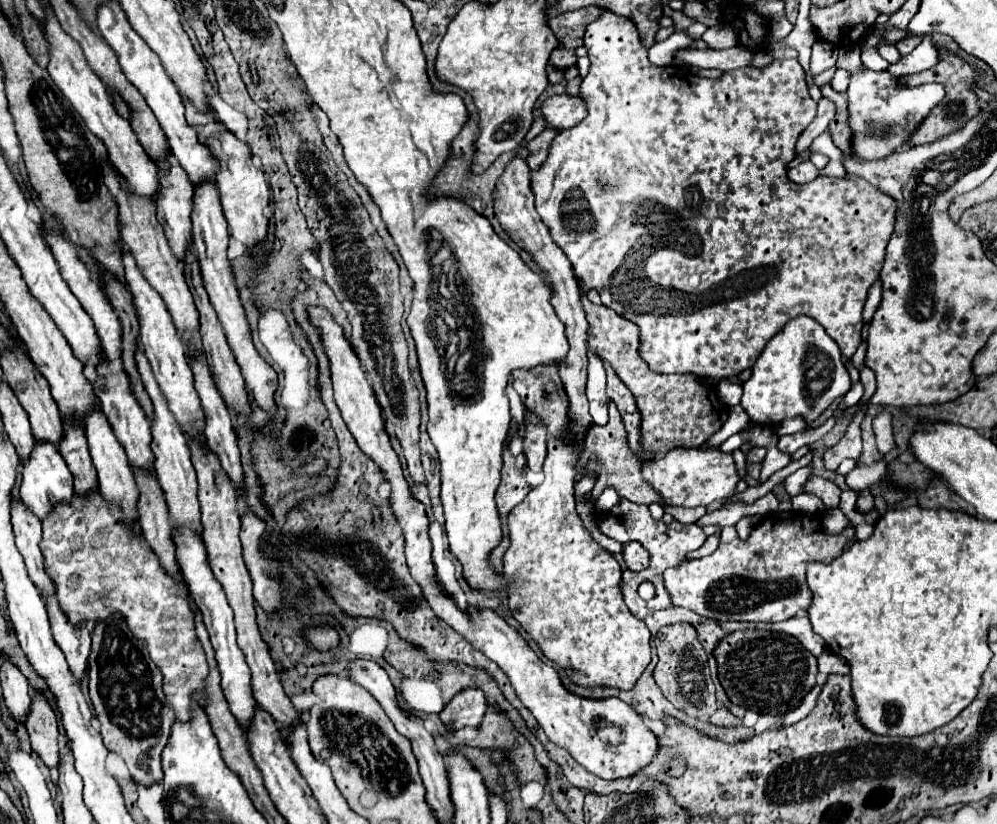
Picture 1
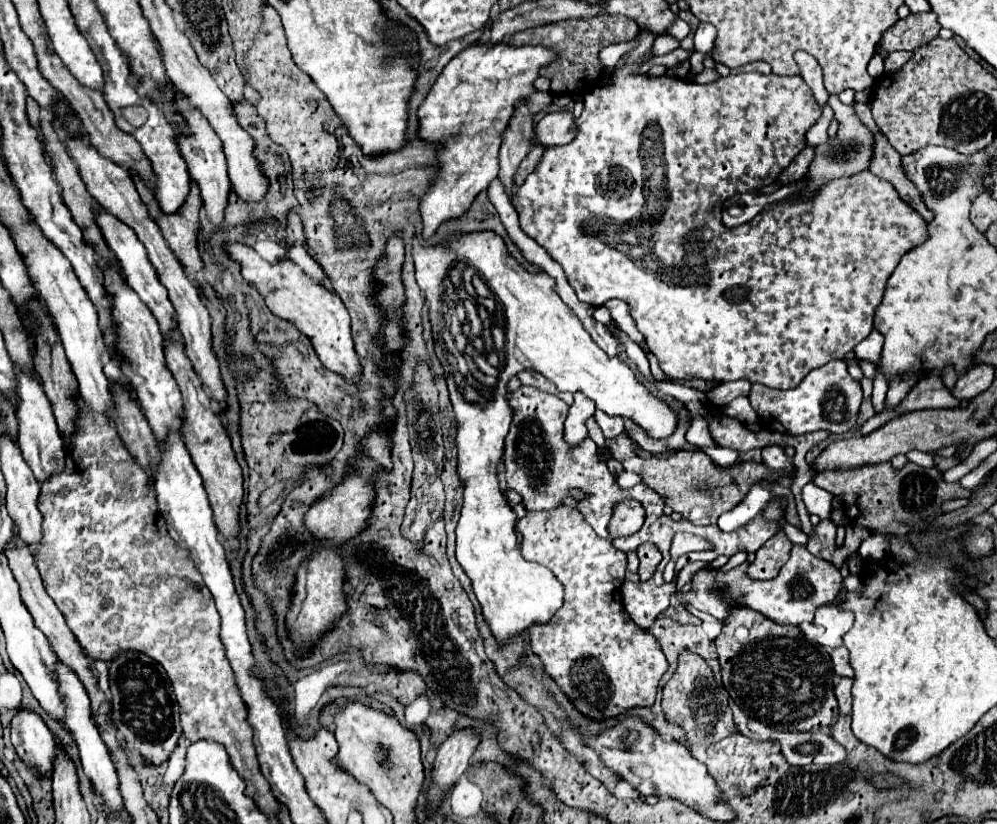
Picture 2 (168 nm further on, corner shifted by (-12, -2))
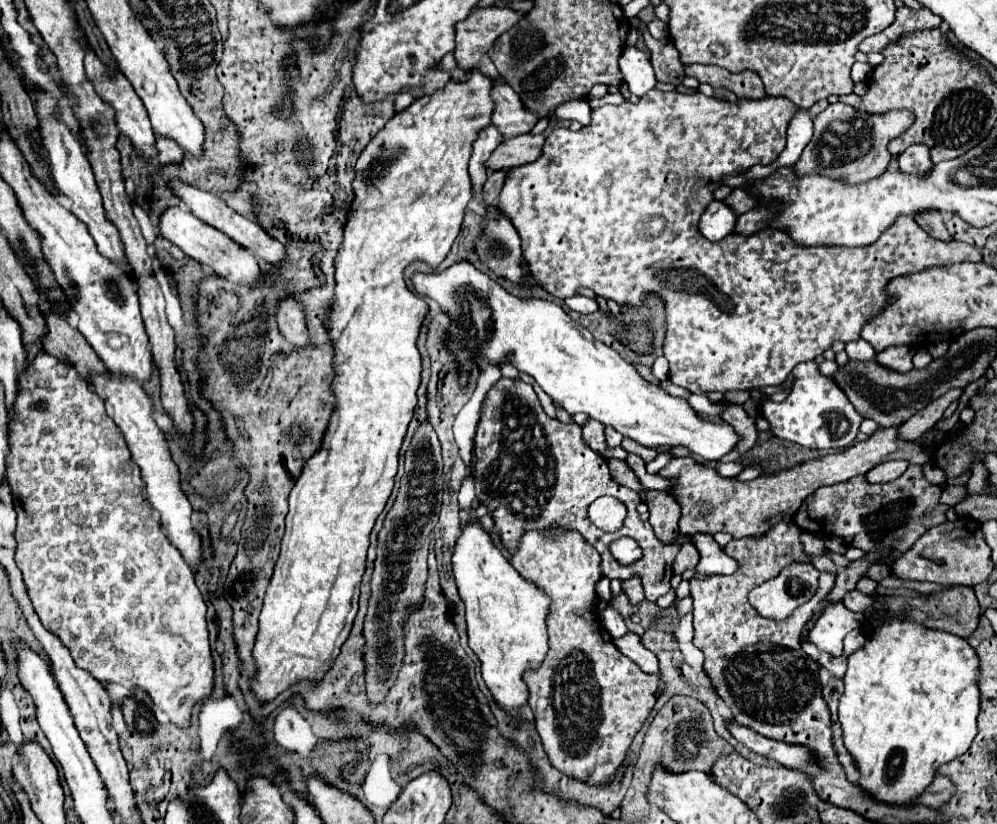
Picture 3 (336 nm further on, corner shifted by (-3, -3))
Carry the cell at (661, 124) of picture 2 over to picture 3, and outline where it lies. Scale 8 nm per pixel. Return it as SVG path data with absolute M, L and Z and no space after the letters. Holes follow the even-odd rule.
M649 90L645 96L639 98L639 102L621 102L619 106L605 104L601 108L591 110L591 124L583 126L579 132L573 132L569 128L553 128L553 132L547 136L543 146L543 156L535 162L515 166L507 170L505 186L501 190L497 208L499 212L511 220L511 224L517 228L517 234L521 238L521 250L523 258L529 264L529 270L533 272L535 280L553 296L557 298L571 298L577 294L579 288L591 288L595 294L603 296L605 300L615 300L619 306L629 306L633 310L639 310L647 304L649 296L659 296L665 304L665 340L663 340L663 354L669 362L669 376L671 382L695 392L727 392L727 390L751 390L751 388L765 388L765 386L779 386L787 380L791 370L799 362L815 360L825 350L833 346L833 342L851 342L859 340L863 322L875 316L885 306L885 284L893 276L901 276L907 272L925 270L929 266L939 264L953 264L971 260L981 260L981 252L965 242L943 242L931 238L911 216L897 216L895 222L879 236L877 242L861 248L849 248L849 246L801 246L797 244L787 232L777 228L767 228L761 232L755 232L751 236L743 234L729 234L725 240L709 242L699 232L699 220L707 206L713 202L713 194L717 188L723 186L723 178L737 176L747 172L751 166L761 164L767 166L777 160L777 156L785 148L785 132L789 126L789 120L799 112L799 108L787 100L785 96L765 96L759 100L753 98L739 98L737 102L727 102L719 98L709 98L701 92L695 94L681 94L677 90L673 92L661 92L661 90Z

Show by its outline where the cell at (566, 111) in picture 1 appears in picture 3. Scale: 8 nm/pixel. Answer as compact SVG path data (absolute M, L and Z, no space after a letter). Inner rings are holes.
M519 134L509 140L503 140L501 146L495 148L495 152L487 160L489 170L509 170L513 166L521 166L527 162L533 162L541 156L545 144L543 134Z

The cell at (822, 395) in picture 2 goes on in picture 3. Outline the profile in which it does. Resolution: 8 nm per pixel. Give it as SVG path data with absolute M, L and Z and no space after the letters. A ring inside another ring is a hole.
M803 362L795 366L793 372L793 388L783 402L769 400L761 390L749 390L751 400L761 404L761 416L771 424L771 432L777 438L797 442L807 448L821 448L821 450L843 450L855 442L861 414L849 404L845 392L837 386L831 376L821 374L815 362Z

